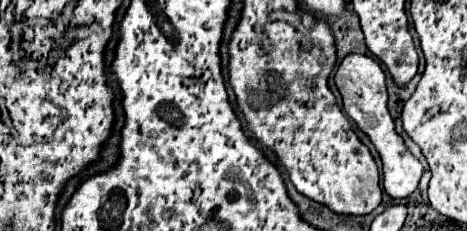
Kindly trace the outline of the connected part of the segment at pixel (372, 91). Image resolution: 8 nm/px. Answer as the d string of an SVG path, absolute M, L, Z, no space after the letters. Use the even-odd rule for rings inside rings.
M347 55L335 73L335 85L341 93L345 113L359 125L359 129L371 139L375 145L381 163L383 163L383 187L389 197L401 199L409 197L423 175L423 165L409 153L403 139L397 135L393 119L387 109L387 87L385 87L385 73L381 71L379 63L367 55Z

